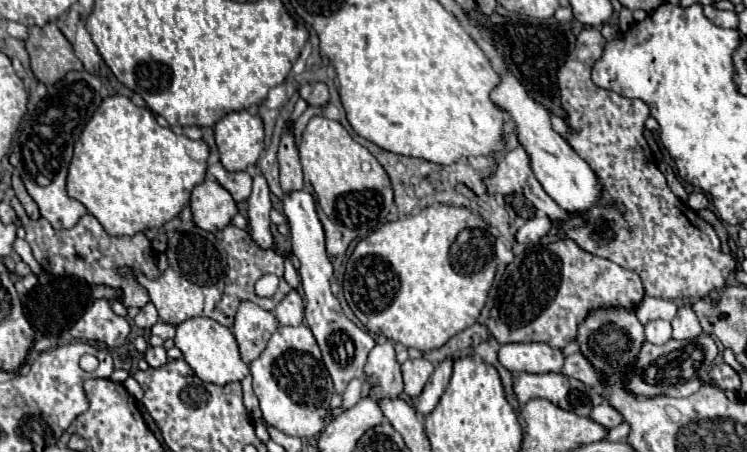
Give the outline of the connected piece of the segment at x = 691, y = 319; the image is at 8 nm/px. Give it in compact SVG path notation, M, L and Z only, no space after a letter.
M682 306L672 320L672 338L674 340L694 340L702 334L700 322L690 306Z

